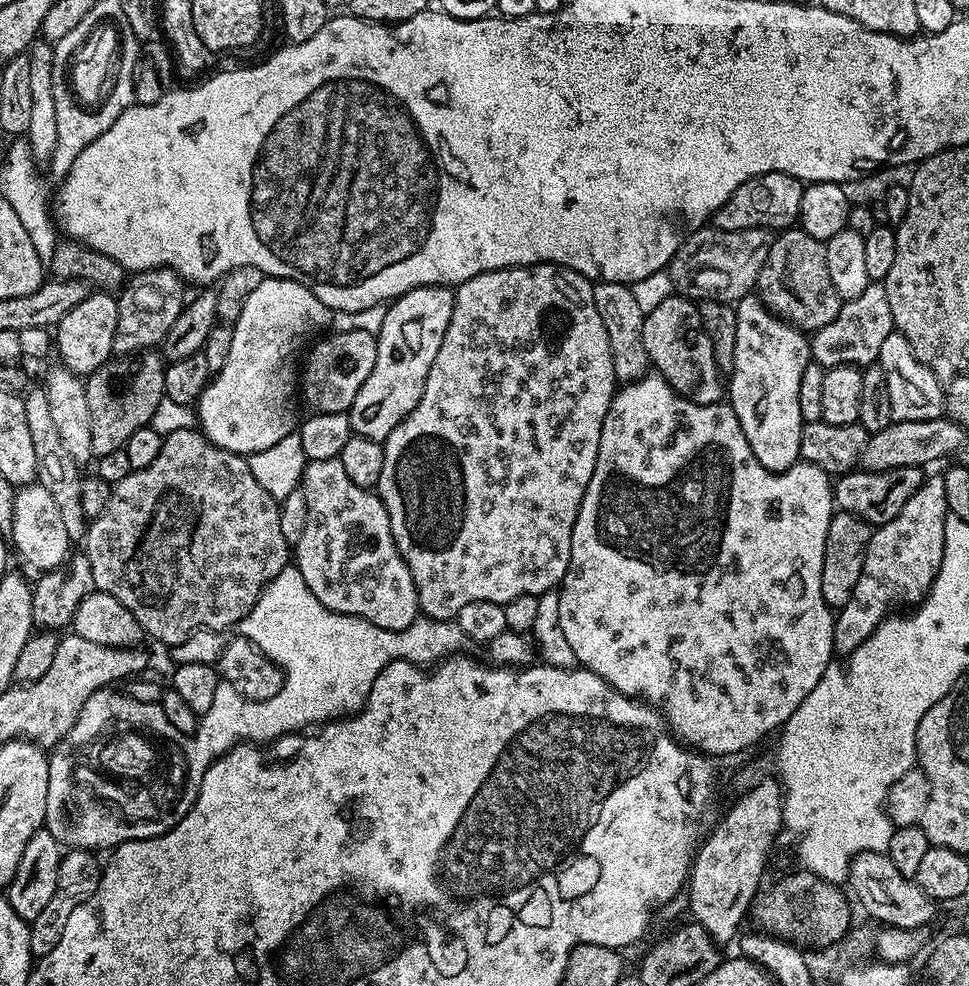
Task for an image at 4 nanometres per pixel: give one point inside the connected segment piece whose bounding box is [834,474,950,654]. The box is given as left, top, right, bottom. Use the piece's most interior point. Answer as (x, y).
(903, 557)

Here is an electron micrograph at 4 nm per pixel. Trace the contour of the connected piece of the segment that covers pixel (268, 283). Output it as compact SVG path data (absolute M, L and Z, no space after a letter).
M266 278L260 282L251 291L250 296L246 298L245 305L242 306L241 316L231 325L233 338L231 339L231 349L230 354L227 355L226 364L219 373L211 377L198 401L198 428L199 431L203 432L205 438L210 442L214 442L214 446L218 446L222 450L237 452L238 455L247 458L253 456L258 450L267 450L269 446L274 446L274 442L282 442L282 438L293 435L298 428L298 415L296 416L296 400L298 404L298 360L296 364L296 355L299 354L300 347L304 343L307 345L313 337L323 333L331 325L333 313L333 309L327 308L305 284L299 284L293 280L278 280L275 278Z

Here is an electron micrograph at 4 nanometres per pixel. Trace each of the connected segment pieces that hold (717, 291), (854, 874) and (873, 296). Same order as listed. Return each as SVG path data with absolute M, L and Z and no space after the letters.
M715 226L699 228L680 241L680 248L666 269L672 275L673 289L693 302L741 300L755 289L756 279L766 262L766 254L773 239L773 233L767 228L747 228L733 232Z
M859 852L854 859L852 865L848 867L847 883L852 884L852 888L856 891L856 896L860 899L860 904L873 916L876 920L881 920L881 925L890 928L914 928L919 929L920 924L924 924L927 920L932 920L936 916L937 901L931 900L929 896L916 885L915 879L911 876L902 875L899 870L894 867L894 862L890 862L890 858L883 852Z
M869 282L866 290L858 294L858 298L850 298L841 303L838 314L829 324L811 333L812 360L821 364L824 369L843 364L875 364L880 359L882 342L886 342L893 330L890 298L886 298L884 285L880 282Z

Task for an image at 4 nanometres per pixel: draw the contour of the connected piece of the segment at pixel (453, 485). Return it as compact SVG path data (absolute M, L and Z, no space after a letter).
M528 264L528 265L527 265L527 266L525 266L525 268L499 268L499 269L498 269L498 270L494 270L494 271L493 271L493 272L483 272L483 273L482 273L482 274L478 274L478 275L477 275L477 276L475 276L475 277L474 277L474 278L470 278L470 279L469 279L469 280L467 280L467 281L466 281L466 282L462 282L462 283L461 283L461 284L459 284L459 285L458 285L458 287L457 287L457 288L456 288L456 289L455 289L455 292L454 292L454 310L453 310L453 311L452 311L452 313L451 313L451 314L450 314L450 322L449 322L449 323L448 323L448 325L447 325L447 326L446 326L446 338L442 338L442 346L438 346L438 358L434 358L434 366L430 366L430 374L429 374L429 375L428 375L428 377L427 377L427 378L426 378L426 386L425 386L425 387L424 387L424 389L423 389L423 390L422 390L422 398L421 398L421 399L420 399L420 401L419 401L419 402L418 402L418 406L414 406L414 410L410 410L410 414L409 414L409 415L408 415L408 416L407 416L407 418L406 418L406 419L404 419L404 421L402 421L402 423L400 423L400 424L399 424L399 425L398 425L398 426L394 426L394 430L393 430L393 431L392 431L392 432L391 432L391 434L390 434L390 435L389 435L389 436L388 436L388 439L387 439L387 440L385 440L385 441L383 441L383 445L384 445L384 457L383 457L383 458L382 458L382 478L381 478L381 479L380 479L380 482L379 482L379 485L378 485L378 495L379 495L379 498L380 498L380 501L382 501L382 502L383 502L383 504L384 504L384 505L385 505L385 506L386 506L386 510L387 510L387 511L388 511L388 513L389 513L389 514L390 514L390 530L391 530L391 531L392 531L392 533L393 533L393 534L394 534L394 542L395 542L395 543L396 543L396 545L397 545L397 546L398 546L398 550L399 550L399 551L400 551L400 553L401 553L401 554L402 554L402 558L403 558L403 559L404 559L404 561L405 561L405 562L406 562L406 566L410 566L410 574L411 574L411 575L412 575L412 577L413 577L413 578L414 578L414 586L415 586L415 587L416 587L416 589L417 589L417 590L418 590L418 602L419 602L419 603L420 603L420 610L421 610L421 613L423 613L423 615L424 615L424 616L425 616L425 617L427 617L427 619L430 619L430 620L455 620L455 619L456 619L456 616L457 616L457 614L459 614L459 612L460 612L460 611L461 611L461 610L462 610L462 606L466 606L466 605L468 605L468 604L469 604L469 602L474 602L474 601L475 601L475 600L481 600L481 601L482 601L482 602L494 602L494 603L495 603L495 604L502 604L502 605L506 605L506 604L509 604L509 603L510 603L510 602L511 602L511 601L512 601L512 600L513 600L513 599L514 599L514 598L518 598L518 597L519 597L519 596L521 596L521 595L522 595L522 594L530 594L530 595L531 595L531 596L540 596L540 595L541 595L541 594L543 594L543 592L550 592L550 591L553 591L553 589L555 589L555 588L556 588L556 587L557 587L557 585L559 585L559 584L560 584L560 583L561 583L561 581L563 581L563 579L564 579L564 575L565 575L565 574L566 574L566 570L567 570L567 569L568 569L568 567L569 567L569 566L570 566L570 550L571 550L571 549L572 549L572 531L573 531L573 530L574 530L574 522L575 522L575 521L576 521L576 519L577 519L577 518L578 518L578 510L579 510L579 509L580 509L580 507L581 507L581 506L582 506L582 498L583 498L583 497L584 497L584 495L585 495L585 494L586 494L586 486L590 486L590 478L591 478L591 477L592 477L592 475L593 475L593 474L594 474L594 466L595 466L595 465L596 465L596 459L597 459L597 458L598 458L598 442L599 442L599 441L600 441L600 439L601 439L601 438L602 438L602 422L603 422L603 421L604 421L604 419L605 419L605 418L606 418L606 410L610 410L610 402L611 402L611 401L612 401L612 397L613 397L613 396L615 396L615 395L616 395L616 393L617 393L617 391L618 391L618 381L617 381L617 378L616 378L616 375L615 375L615 374L614 374L614 364L613 364L613 362L612 362L612 355L611 355L611 354L610 354L610 340L609 340L609 338L608 338L608 335L607 335L607 334L606 334L606 326L602 326L602 314L598 314L598 306L597 306L597 305L596 305L596 303L595 303L595 302L594 302L594 284L593 284L593 281L591 281L591 280L587 280L587 278L586 278L586 277L584 277L584 276L583 276L583 275L582 275L582 274L578 274L578 273L577 273L577 272L575 272L575 271L574 271L574 270L570 270L570 269L569 269L569 268L563 268L563 267L562 267L562 266L561 266L561 264Z

